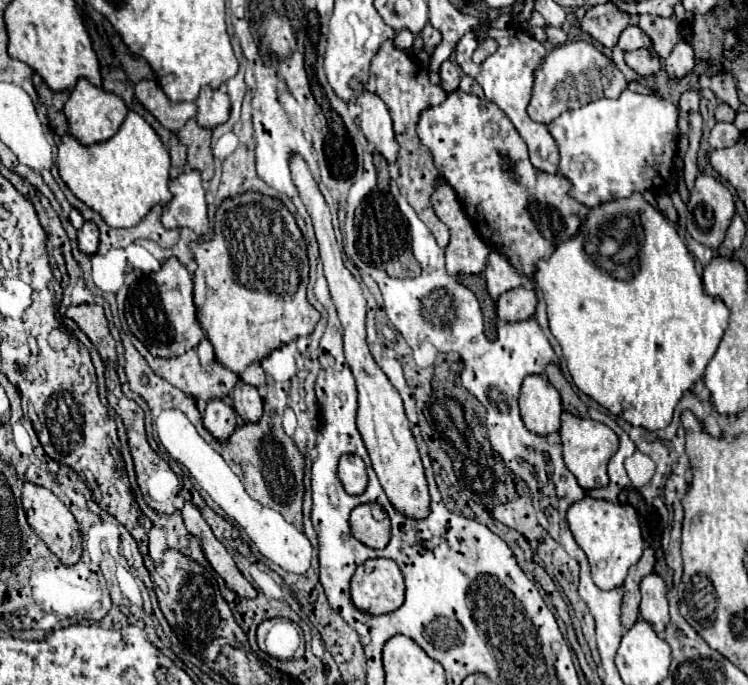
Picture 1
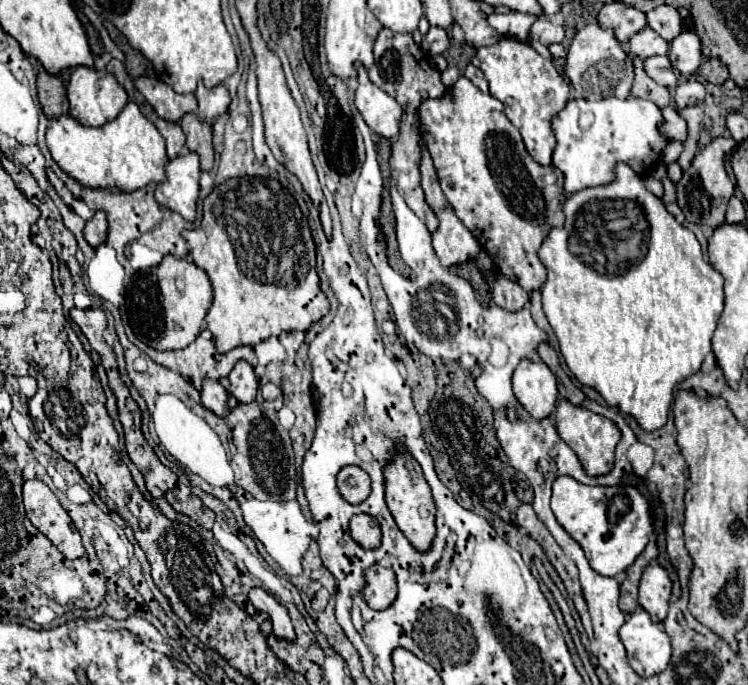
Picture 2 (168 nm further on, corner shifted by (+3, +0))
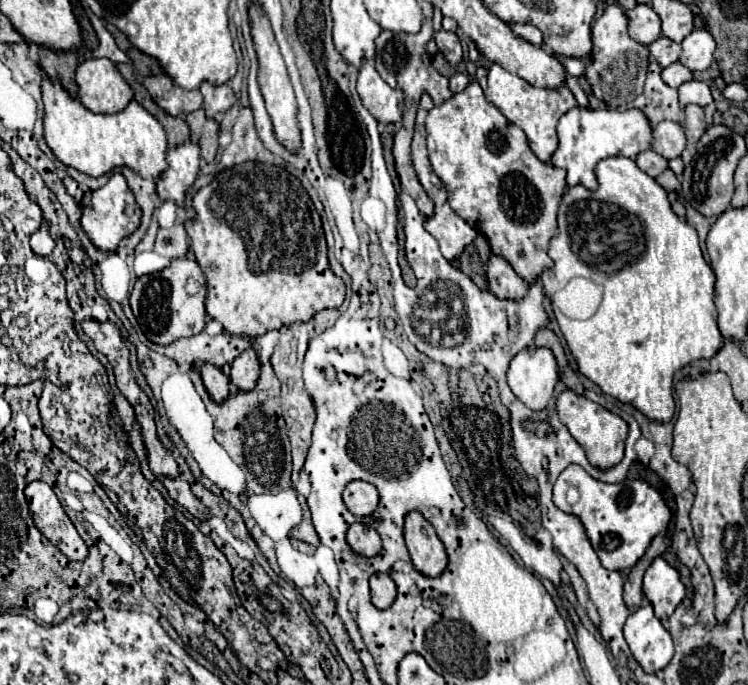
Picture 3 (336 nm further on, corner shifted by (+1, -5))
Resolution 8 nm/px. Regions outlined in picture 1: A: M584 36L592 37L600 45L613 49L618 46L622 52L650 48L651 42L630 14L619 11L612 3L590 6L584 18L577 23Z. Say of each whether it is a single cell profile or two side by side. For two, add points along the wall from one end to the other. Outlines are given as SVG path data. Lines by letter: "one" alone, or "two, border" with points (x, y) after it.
A: two, border (633, 22), (619, 34), (616, 42), (617, 45)

